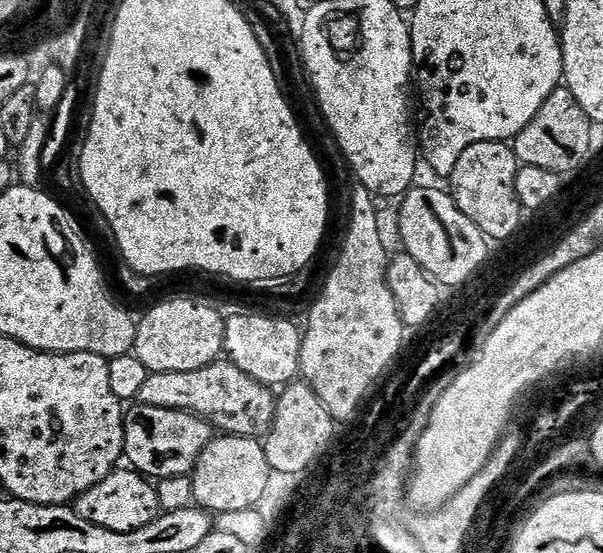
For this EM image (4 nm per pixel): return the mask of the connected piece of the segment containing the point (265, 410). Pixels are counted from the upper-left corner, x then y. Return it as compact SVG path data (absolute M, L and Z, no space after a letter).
M227 358L215 360L213 364L202 366L202 370L186 370L185 372L149 372L145 384L142 386L139 403L146 406L158 406L159 408L169 408L170 410L182 410L183 412L192 412L195 416L200 416L212 425L213 429L219 430L221 433L229 436L250 436L260 438L267 433L272 427L272 420L276 417L276 396L273 389L266 384L260 384L254 378L250 378L246 374L242 374L242 370L238 370L238 366L234 366L232 361Z

